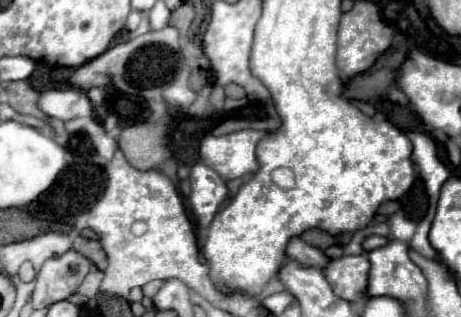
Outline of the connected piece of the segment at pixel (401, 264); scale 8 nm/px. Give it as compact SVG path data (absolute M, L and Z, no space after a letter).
M396 239L396 241L390 241L388 245L384 245L384 247L380 247L380 249L374 249L374 251L368 255L368 259L370 259L370 263L372 263L372 267L370 267L370 285L368 285L368 295L370 295L370 297L388 295L388 297L400 299L400 293L410 295L412 291L416 291L416 289L412 289L412 287L400 287L400 285L406 285L406 283L410 283L410 285L414 285L414 283L426 283L426 277L422 275L420 267L414 265L414 263L410 261L410 257L408 257L408 243L406 243L406 241L398 241L398 239Z

